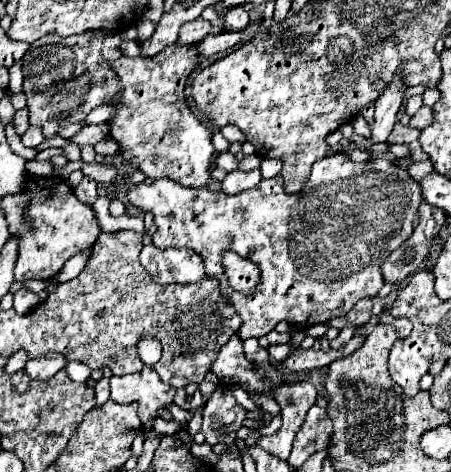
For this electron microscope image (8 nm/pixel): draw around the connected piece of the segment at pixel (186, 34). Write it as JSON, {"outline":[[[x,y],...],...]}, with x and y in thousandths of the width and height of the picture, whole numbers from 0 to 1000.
{"outline":[[[437,38],[437,42],[401,55],[401,68],[397,68],[397,85],[392,85],[392,89],[397,89],[401,97],[432,97],[432,93],[441,93],[463,68],[468,68],[468,51],[463,51],[459,42],[450,42],[450,38]]]}

